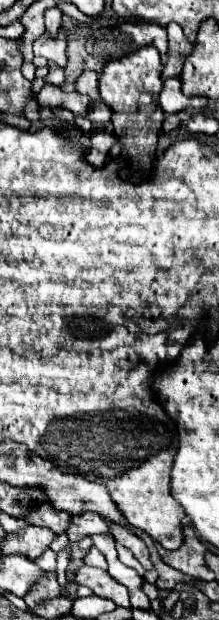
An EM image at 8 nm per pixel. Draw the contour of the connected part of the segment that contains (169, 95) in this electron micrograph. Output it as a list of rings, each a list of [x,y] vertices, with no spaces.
[[[170,78],[170,80],[164,80],[164,88],[160,92],[160,106],[162,110],[168,110],[168,112],[178,112],[182,108],[196,108],[196,102],[198,98],[186,98],[180,90],[180,78]]]

